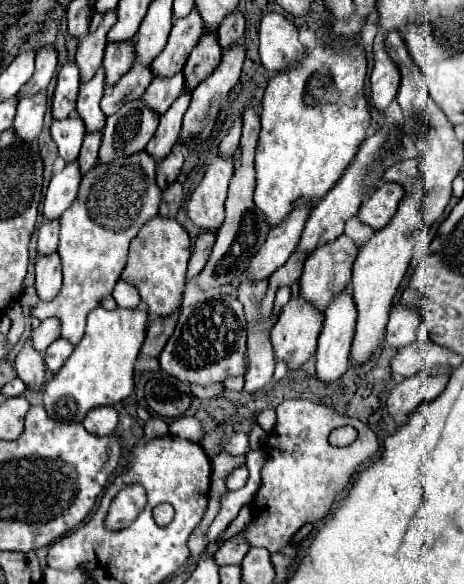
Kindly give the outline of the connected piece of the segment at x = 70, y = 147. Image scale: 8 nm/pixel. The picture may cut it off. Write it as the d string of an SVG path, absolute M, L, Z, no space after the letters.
M74 113L74 117L68 117L66 121L54 121L50 131L52 131L52 139L58 145L58 155L66 163L74 161L80 153L80 145L84 139L84 129L82 123L78 121L78 115Z

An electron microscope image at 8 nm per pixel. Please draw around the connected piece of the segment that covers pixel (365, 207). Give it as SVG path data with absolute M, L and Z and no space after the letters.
M380 183L370 197L362 203L358 211L358 219L370 225L374 231L386 227L394 217L400 201L404 197L404 189L398 183Z

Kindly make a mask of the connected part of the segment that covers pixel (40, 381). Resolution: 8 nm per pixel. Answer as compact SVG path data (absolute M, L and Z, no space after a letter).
M26 341L22 351L16 355L14 367L16 367L18 377L26 383L28 389L34 389L34 391L42 389L42 385L44 385L44 361L42 361L42 353L34 351L30 341Z

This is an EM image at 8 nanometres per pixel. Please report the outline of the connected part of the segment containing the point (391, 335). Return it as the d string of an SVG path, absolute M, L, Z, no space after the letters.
M400 301L390 311L388 331L386 331L386 343L392 349L402 349L404 345L410 345L416 339L416 329L420 323L420 315L410 309L408 305L402 305Z

